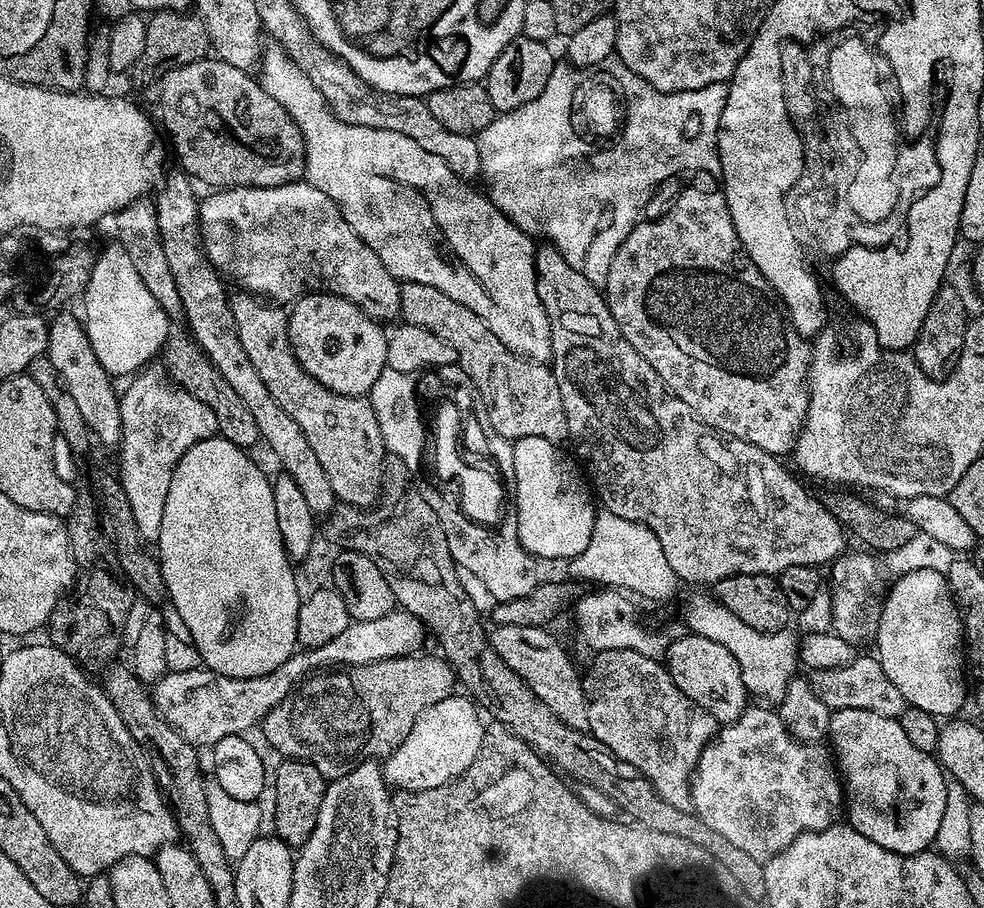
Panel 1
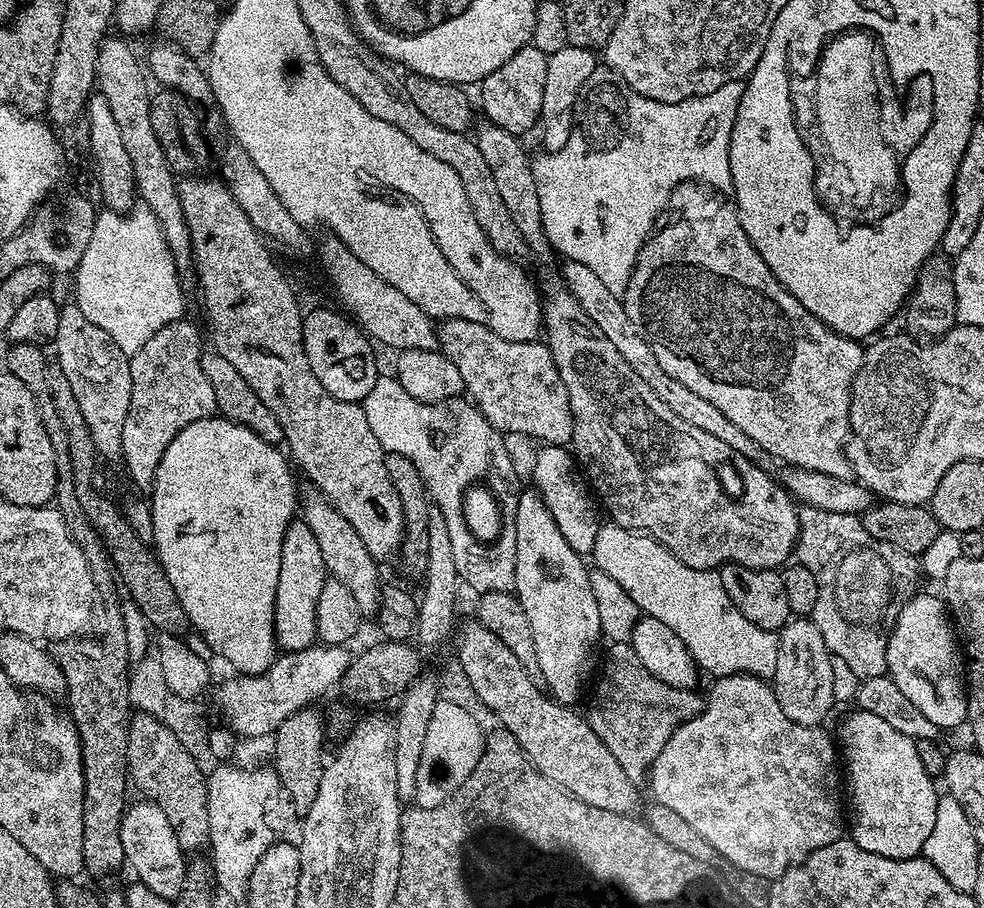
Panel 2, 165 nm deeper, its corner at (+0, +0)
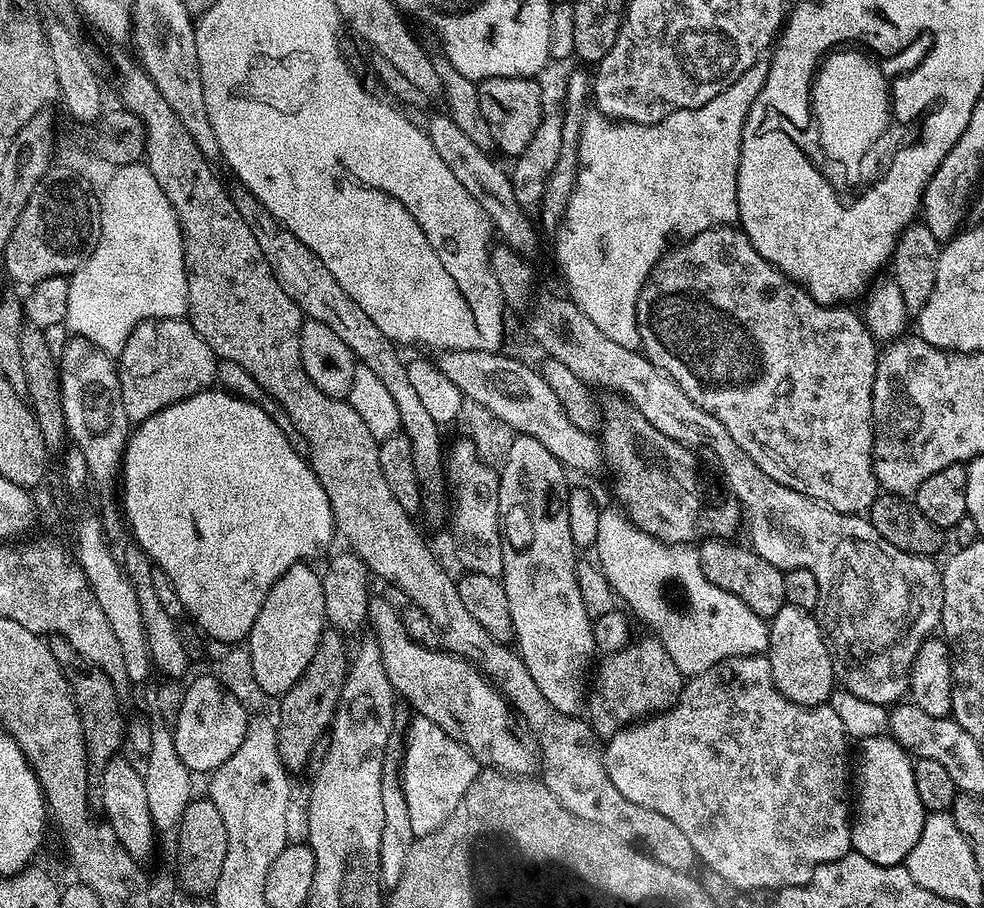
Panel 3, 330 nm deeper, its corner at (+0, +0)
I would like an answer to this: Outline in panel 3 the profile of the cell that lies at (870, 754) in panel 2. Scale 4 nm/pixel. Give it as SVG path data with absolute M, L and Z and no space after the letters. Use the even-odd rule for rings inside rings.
M891 735L866 737L859 741L860 753L854 756L854 815L852 851L895 868L907 861L914 842L922 838L926 815L922 798L914 787L913 757Z

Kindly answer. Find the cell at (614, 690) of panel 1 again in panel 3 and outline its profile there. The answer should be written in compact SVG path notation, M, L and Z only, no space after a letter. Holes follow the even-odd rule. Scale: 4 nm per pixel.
M633 639L622 650L607 653L596 676L596 689L591 689L586 704L586 716L597 737L607 738L627 728L629 724L646 720L657 712L665 712L680 701L680 692L686 683L685 676L674 666L659 640Z

